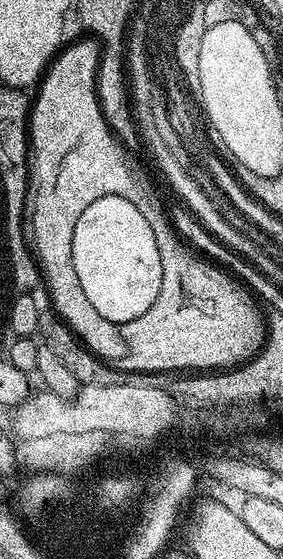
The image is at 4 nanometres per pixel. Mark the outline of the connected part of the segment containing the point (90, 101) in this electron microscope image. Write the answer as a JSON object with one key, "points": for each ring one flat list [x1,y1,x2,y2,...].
{"points":[[95,40,76,41,72,46,61,48,57,52,54,60,49,64,42,80,39,82,38,90,40,94,34,97,34,104,30,109,30,152,28,155,28,197,24,201,24,225,26,226,26,240,32,250,33,257,36,258,37,265,40,266,40,276,42,278,43,288,48,288,48,297,52,300,51,308,54,310,57,317,64,324,70,327,72,334,84,344,89,351,95,353,101,359,116,359,112,357,123,358,126,350,124,347,124,338,120,335,120,330,112,322,102,319,102,315,98,315,98,311,94,311,94,306,90,303,90,299,86,299,86,291,82,291,82,283,78,279,78,271,74,271,74,263,72,262,72,244,74,243,74,227,78,223,78,219,82,219,82,211,86,211,86,207,90,207,90,203,94,203,100,196,100,189,112,189,109,197,117,197,119,193,128,193,128,197,132,197,132,203,136,201,137,205,144,205,144,213,152,213,152,217,156,217,156,221,160,221,160,213,156,213,156,209,152,209,152,205,148,205,148,201,144,201,144,197,140,197,140,189,136,189,136,185,132,185,132,177,128,177,128,169,124,169,124,161,120,161,120,149,116,146,120,141,112,145,117,139,116,134,112,132,103,111,100,109,100,100,97,97,98,78,97,69,100,67,101,46]]}

